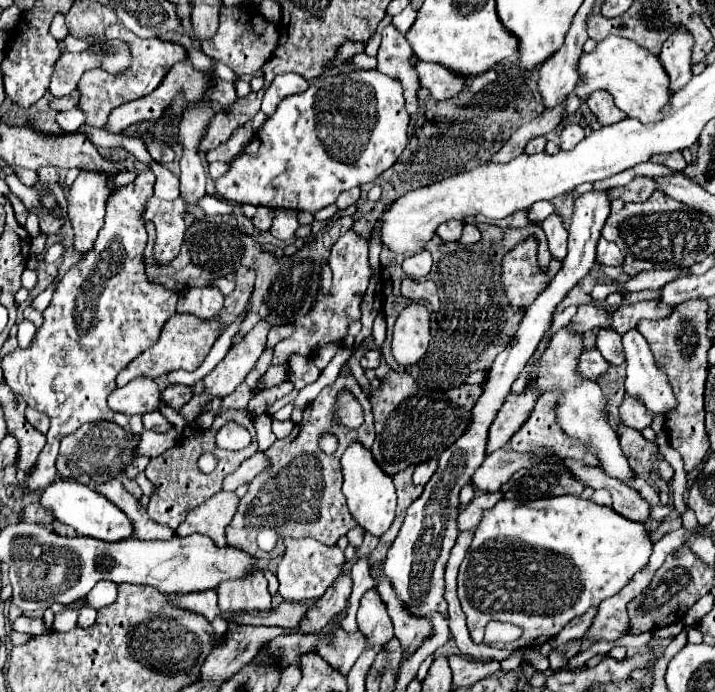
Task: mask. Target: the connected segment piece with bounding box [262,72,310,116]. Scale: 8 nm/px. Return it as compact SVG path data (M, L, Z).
M284 72L284 74L278 74L272 84L268 86L268 90L264 92L264 100L262 100L262 112L266 116L272 116L276 106L282 102L282 98L290 96L290 94L296 94L296 92L304 92L310 84L294 74L294 72Z

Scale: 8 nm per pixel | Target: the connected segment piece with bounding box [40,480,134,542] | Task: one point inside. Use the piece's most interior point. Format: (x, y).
(89, 513)

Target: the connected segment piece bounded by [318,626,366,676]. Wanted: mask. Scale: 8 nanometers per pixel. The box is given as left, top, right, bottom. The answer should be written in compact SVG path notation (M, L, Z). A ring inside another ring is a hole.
M340 626L332 628L332 644L334 646L320 646L320 656L334 668L340 670L340 674L348 674L350 668L354 666L356 658L362 654L362 650L366 648L366 638L360 632L354 634L346 634Z

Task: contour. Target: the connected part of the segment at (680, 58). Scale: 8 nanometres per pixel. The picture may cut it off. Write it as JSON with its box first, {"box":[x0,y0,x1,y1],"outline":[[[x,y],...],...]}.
{"box":[658,30,694,94],"outline":[[[678,30],[668,36],[668,40],[664,42],[662,52],[658,56],[670,78],[668,90],[672,90],[672,94],[676,90],[680,90],[684,84],[688,84],[688,80],[692,78],[692,74],[690,74],[692,42],[694,40],[686,30]]]}

